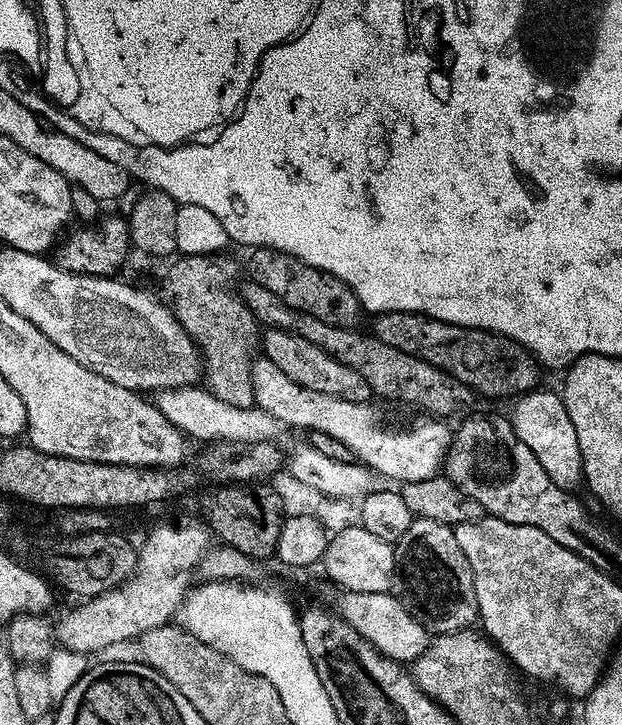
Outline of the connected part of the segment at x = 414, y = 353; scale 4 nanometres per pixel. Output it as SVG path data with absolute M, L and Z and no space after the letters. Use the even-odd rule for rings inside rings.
M381 312L371 320L370 330L377 340L411 357L430 362L467 389L472 388L492 398L504 398L523 395L539 385L537 382L542 373L539 361L527 348L508 336L480 328L460 327L417 312Z

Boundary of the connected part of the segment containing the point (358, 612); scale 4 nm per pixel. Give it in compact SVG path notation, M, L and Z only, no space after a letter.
M345 591L343 595L344 609L342 609L342 615L344 619L348 621L348 624L355 632L359 632L361 636L366 637L372 645L379 648L380 651L383 652L384 655L389 656L391 660L397 662L414 662L417 657L424 653L424 649L428 647L430 643L430 633L428 629L412 615L411 611L409 611L399 599L396 601L395 598L392 597L392 594L388 592Z

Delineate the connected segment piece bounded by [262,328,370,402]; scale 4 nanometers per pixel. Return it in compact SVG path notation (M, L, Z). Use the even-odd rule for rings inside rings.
M264 328L262 332L262 355L270 358L286 378L294 378L302 386L310 390L322 390L322 394L334 394L344 400L358 400L361 402L369 399L368 383L350 366L330 358L326 350L318 350L318 346L306 342L306 338L297 336L294 332L287 332L281 328Z

